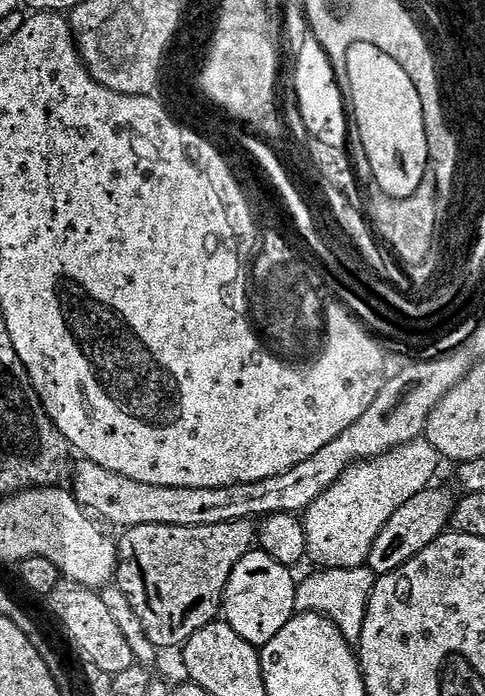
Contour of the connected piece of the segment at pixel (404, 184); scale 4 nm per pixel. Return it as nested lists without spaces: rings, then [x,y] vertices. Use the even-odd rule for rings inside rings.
[[[358,42],[349,48],[342,65],[342,72],[348,75],[346,80],[346,96],[350,101],[350,112],[356,118],[362,143],[366,148],[372,168],[376,168],[376,176],[380,176],[379,184],[384,184],[388,192],[396,192],[396,196],[408,196],[412,188],[423,186],[424,175],[430,172],[427,152],[426,126],[423,125],[422,101],[415,84],[405,70],[390,55],[384,54],[369,43]]]

